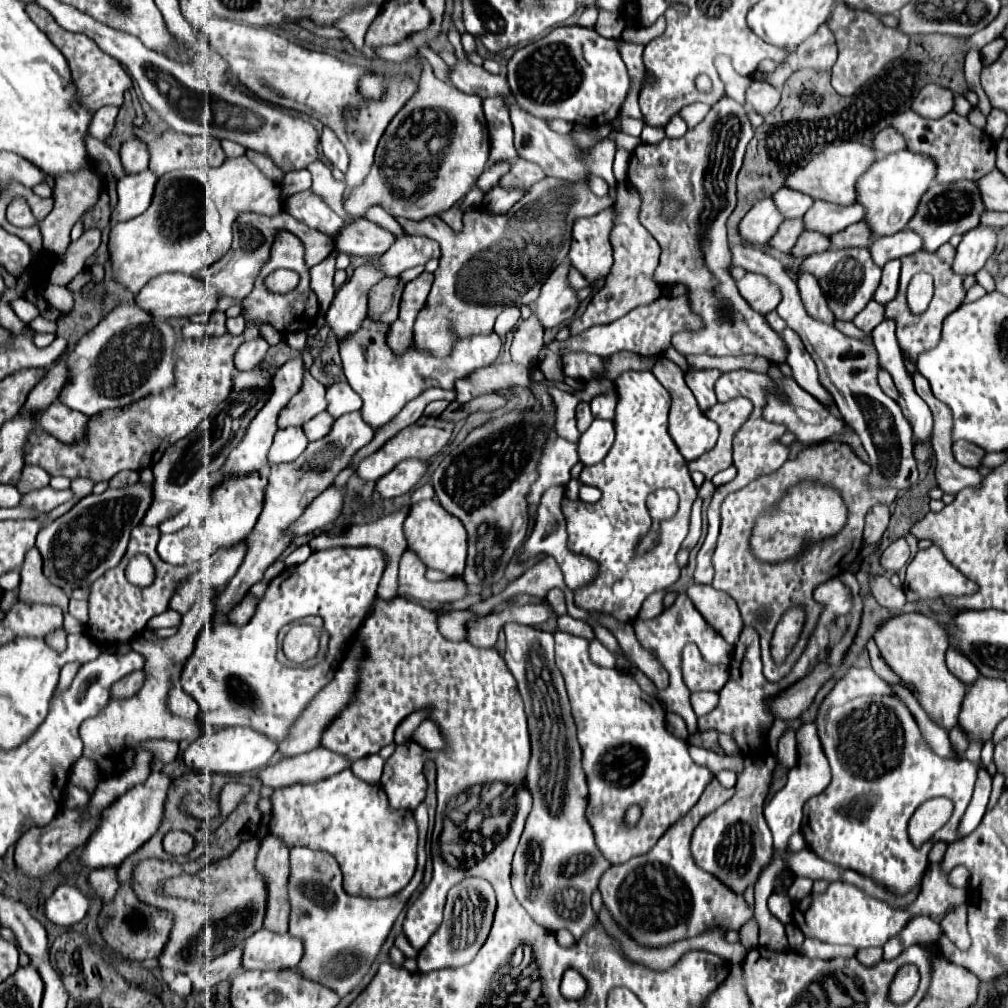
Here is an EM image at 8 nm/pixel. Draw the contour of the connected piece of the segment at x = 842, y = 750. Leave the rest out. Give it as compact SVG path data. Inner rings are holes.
M851 668L851 670L847 672L847 676L845 676L843 680L839 680L839 682L833 686L833 690L829 692L829 696L823 700L823 704L821 704L821 708L819 708L819 714L817 714L817 728L819 728L823 752L825 752L829 764L831 764L833 780L831 780L831 784L827 786L827 790L823 790L823 792L821 792L819 796L815 796L815 798L809 798L807 804L805 804L805 808L803 808L801 834L803 834L805 842L807 842L807 846L809 846L819 858L829 860L829 862L833 862L833 864L837 864L837 866L841 866L841 868L851 868L851 870L855 870L855 872L859 872L859 874L865 874L865 876L873 878L875 882L883 884L883 886L885 886L887 890L891 890L891 892L897 892L897 894L909 892L909 890L911 890L913 886L917 886L919 880L923 878L923 874L925 874L925 870L927 870L927 864L929 864L929 862L927 862L927 854L929 854L931 846L935 844L935 840L945 840L945 842L957 840L957 832L955 832L955 830L957 830L957 824L959 824L959 820L961 820L961 816L963 816L967 804L971 802L973 786L975 786L975 780L977 780L977 766L975 766L973 762L959 762L959 760L939 758L939 756L929 748L929 744L923 740L923 734L921 734L921 730L919 730L919 726L917 726L913 714L909 712L909 708L895 696L893 688L891 688L883 678L879 678L879 676L875 674L873 668ZM935 796L945 796L945 798L949 798L949 800L953 802L953 814L951 814L949 822L947 822L941 830L937 830L921 848L915 848L915 846L911 844L909 836L907 836L907 822L909 822L911 814L917 810L917 806L921 806L925 800L935 798Z

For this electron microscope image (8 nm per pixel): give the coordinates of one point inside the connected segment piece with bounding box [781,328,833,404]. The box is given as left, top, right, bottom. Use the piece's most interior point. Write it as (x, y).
(804, 371)

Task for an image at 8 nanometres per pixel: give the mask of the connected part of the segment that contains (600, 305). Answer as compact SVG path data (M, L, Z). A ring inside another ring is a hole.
M617 182L615 192L617 192L617 198L613 204L615 222L613 222L613 230L609 234L615 264L613 264L609 276L605 278L603 288L587 304L585 312L579 318L573 318L569 322L571 336L577 336L577 334L589 330L595 324L613 322L613 320L621 318L625 312L633 310L635 306L649 304L661 296L661 286L653 280L653 270L657 268L657 262L659 262L659 244L639 222L641 194L629 182Z

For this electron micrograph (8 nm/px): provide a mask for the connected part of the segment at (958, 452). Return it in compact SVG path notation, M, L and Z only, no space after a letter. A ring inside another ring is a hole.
M953 442L953 456L959 464L967 466L967 468L979 468L985 456L985 450L981 450L979 446L971 444L971 442Z

